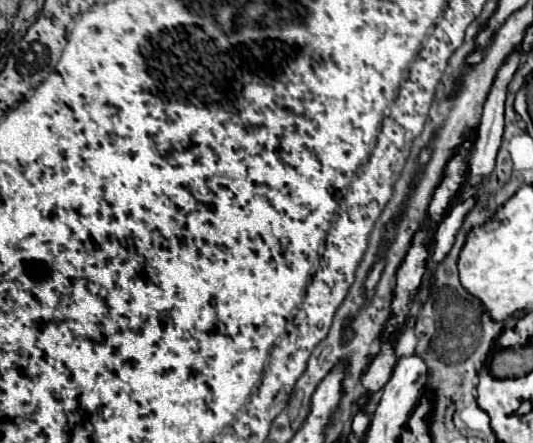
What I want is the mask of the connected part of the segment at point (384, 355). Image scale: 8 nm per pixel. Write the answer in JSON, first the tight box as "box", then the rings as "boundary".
{"box":[359,330,397,406],"boundary":[[[389,330],[389,336],[383,340],[381,352],[373,358],[369,370],[367,370],[367,372],[363,374],[363,378],[361,378],[361,382],[363,382],[365,390],[367,390],[367,396],[361,398],[359,406],[365,406],[365,404],[371,400],[371,396],[373,396],[379,388],[383,388],[383,384],[385,384],[385,382],[389,380],[389,376],[391,376],[391,370],[393,370],[393,366],[395,366],[395,362],[397,362],[393,336],[395,336],[395,332]]]}

